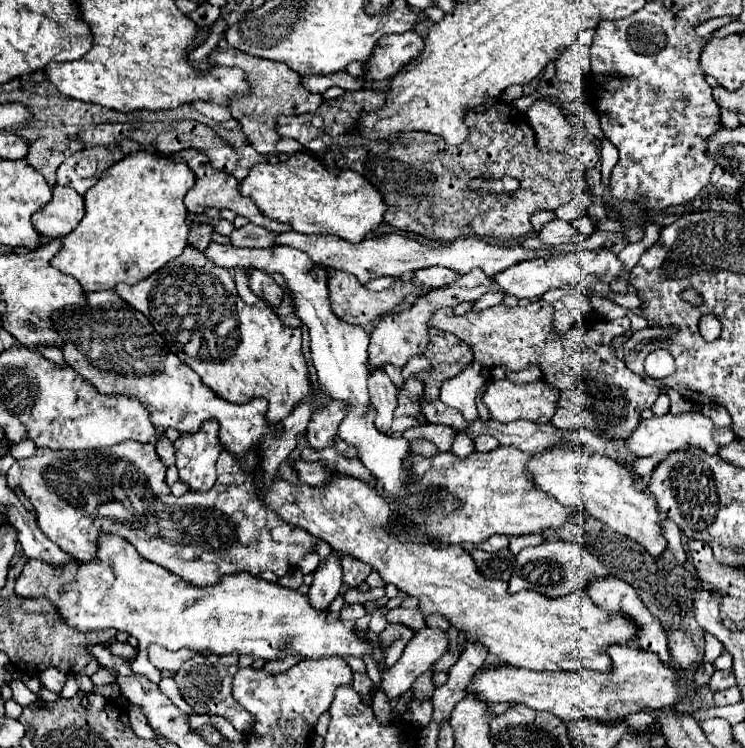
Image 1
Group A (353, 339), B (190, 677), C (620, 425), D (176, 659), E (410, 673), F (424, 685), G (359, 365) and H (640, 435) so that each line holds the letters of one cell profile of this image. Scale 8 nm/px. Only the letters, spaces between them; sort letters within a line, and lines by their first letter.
A G
B
C
D
E
F
H

